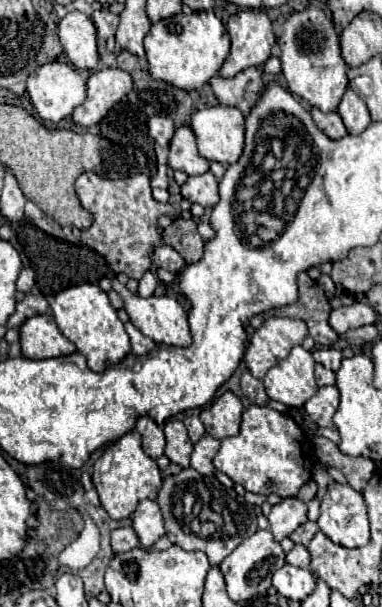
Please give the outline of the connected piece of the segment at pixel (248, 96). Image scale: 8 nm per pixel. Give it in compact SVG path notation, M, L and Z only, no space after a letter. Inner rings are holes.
M247 68L233 78L213 76L209 80L213 94L225 106L239 108L245 116L255 108L255 102L263 96L263 72L259 68Z

